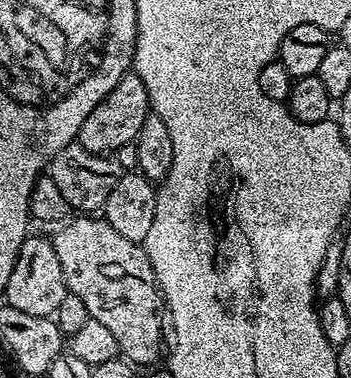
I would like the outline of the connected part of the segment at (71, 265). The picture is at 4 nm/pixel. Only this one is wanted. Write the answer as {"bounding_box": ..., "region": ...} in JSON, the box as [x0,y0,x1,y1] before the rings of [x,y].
{"bounding_box":[52,213,164,362],"region":[[[90,213],[67,218],[57,229],[52,242],[56,257],[60,257],[60,269],[64,269],[67,292],[80,297],[90,317],[109,329],[129,362],[156,362],[162,351],[164,304],[145,246],[120,237],[106,218]]]}

